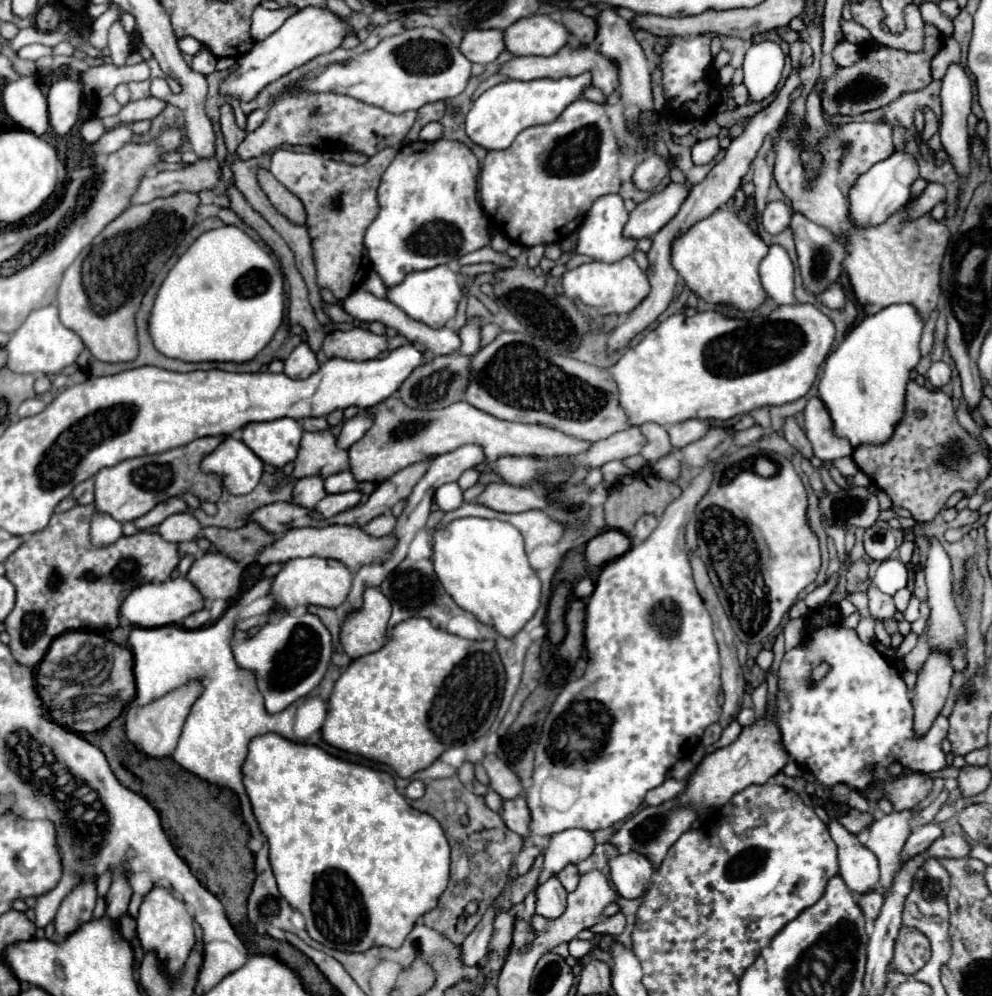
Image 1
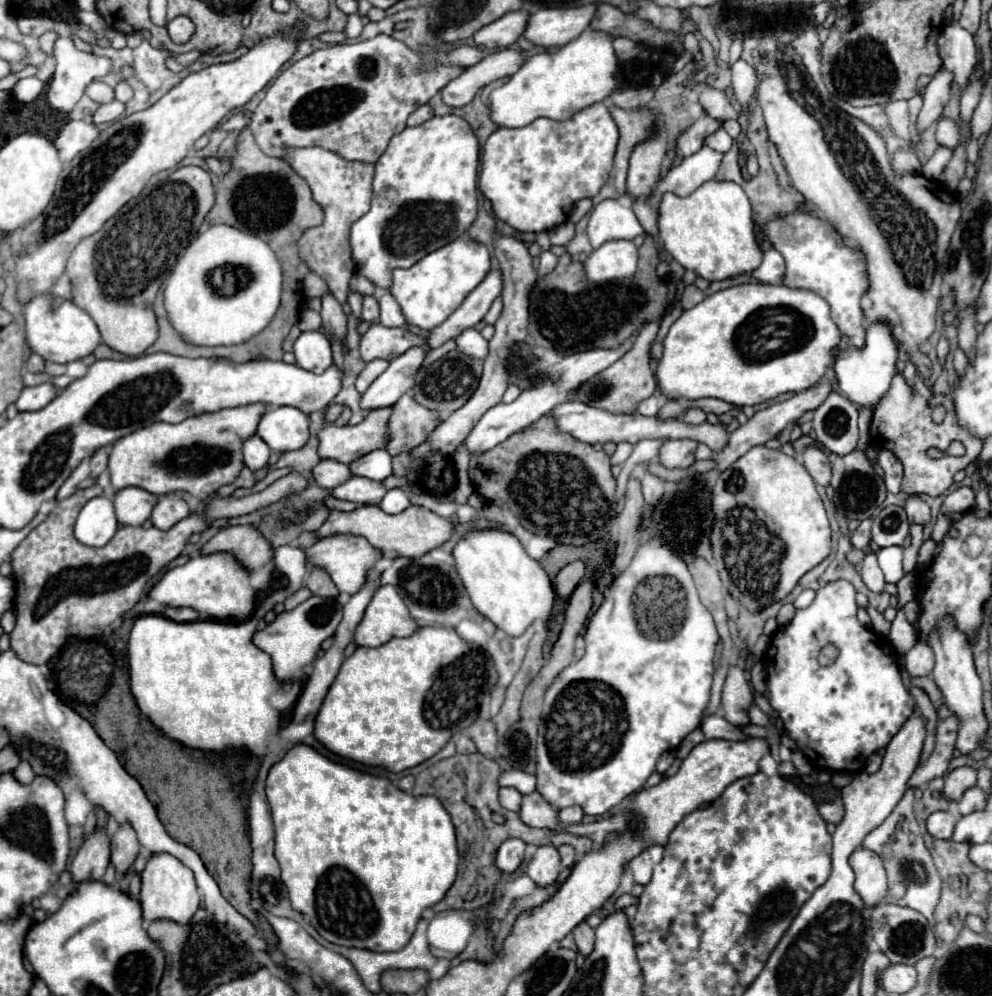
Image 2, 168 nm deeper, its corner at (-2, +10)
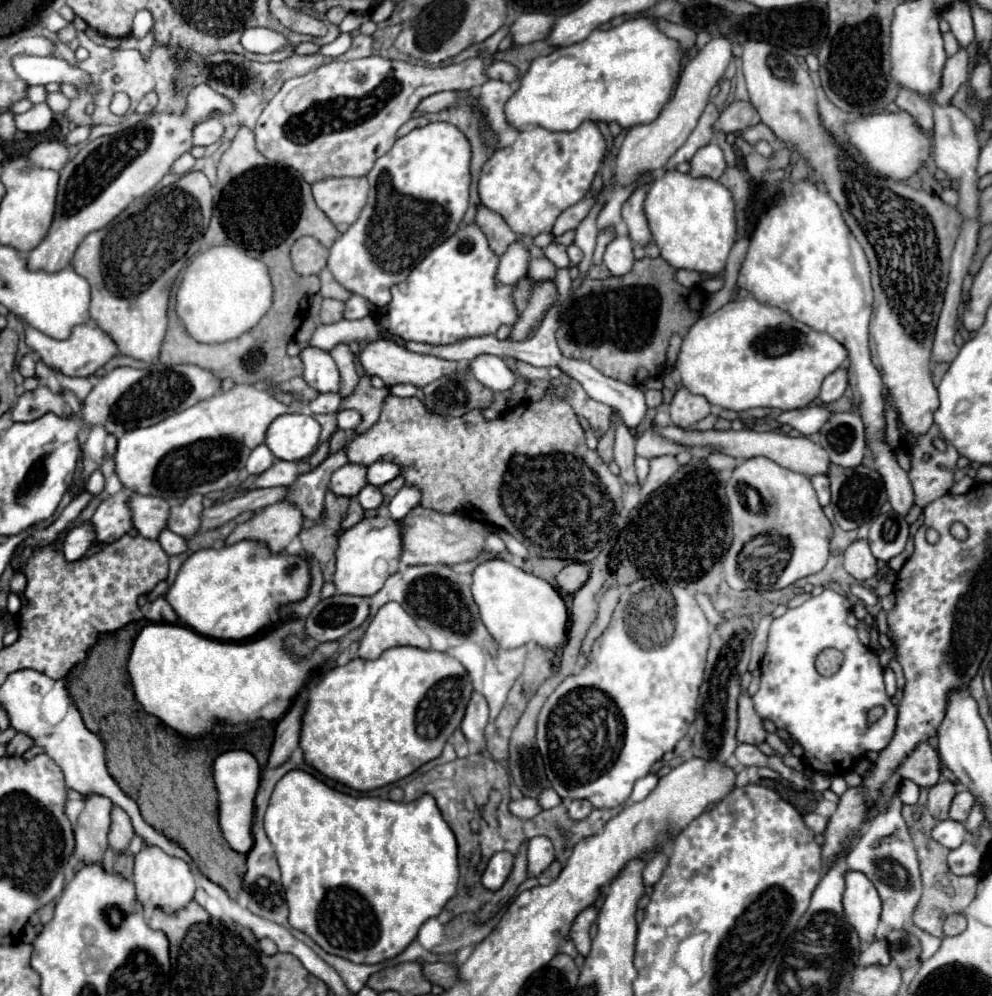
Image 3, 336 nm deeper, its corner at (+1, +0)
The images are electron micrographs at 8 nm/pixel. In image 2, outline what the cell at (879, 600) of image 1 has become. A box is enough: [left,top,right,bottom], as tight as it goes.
[860,550,886,592]

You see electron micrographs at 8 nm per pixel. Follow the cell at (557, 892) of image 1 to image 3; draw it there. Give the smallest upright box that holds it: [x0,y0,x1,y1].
[527,836,555,876]

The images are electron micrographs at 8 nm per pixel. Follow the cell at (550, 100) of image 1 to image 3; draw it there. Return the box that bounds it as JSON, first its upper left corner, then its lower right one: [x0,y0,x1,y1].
[505,18,681,132]

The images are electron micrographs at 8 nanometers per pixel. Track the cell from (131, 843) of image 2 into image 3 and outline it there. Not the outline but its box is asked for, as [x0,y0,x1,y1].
[109,808,133,854]

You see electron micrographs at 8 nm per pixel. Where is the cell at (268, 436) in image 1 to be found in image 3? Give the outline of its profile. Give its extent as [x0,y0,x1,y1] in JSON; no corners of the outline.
[265,414,321,462]

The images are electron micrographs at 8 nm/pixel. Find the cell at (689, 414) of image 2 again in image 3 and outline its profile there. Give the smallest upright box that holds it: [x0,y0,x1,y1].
[671,388,711,428]

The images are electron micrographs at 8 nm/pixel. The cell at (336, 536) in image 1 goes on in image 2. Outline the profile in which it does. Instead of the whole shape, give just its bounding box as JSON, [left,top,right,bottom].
[316,506,454,558]

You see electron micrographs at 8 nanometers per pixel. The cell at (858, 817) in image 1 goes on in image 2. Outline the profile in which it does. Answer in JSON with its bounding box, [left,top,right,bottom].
[818,802,844,824]

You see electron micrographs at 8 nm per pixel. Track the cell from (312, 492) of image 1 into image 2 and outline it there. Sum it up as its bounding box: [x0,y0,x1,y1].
[314,460,352,490]

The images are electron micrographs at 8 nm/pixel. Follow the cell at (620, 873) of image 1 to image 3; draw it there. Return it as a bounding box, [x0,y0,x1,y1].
[643,852,667,886]

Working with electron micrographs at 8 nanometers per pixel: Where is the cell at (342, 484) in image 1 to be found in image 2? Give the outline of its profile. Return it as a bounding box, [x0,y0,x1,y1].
[350,450,392,480]

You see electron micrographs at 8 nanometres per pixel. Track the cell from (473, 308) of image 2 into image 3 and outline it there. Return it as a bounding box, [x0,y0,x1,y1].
[497,240,529,286]

